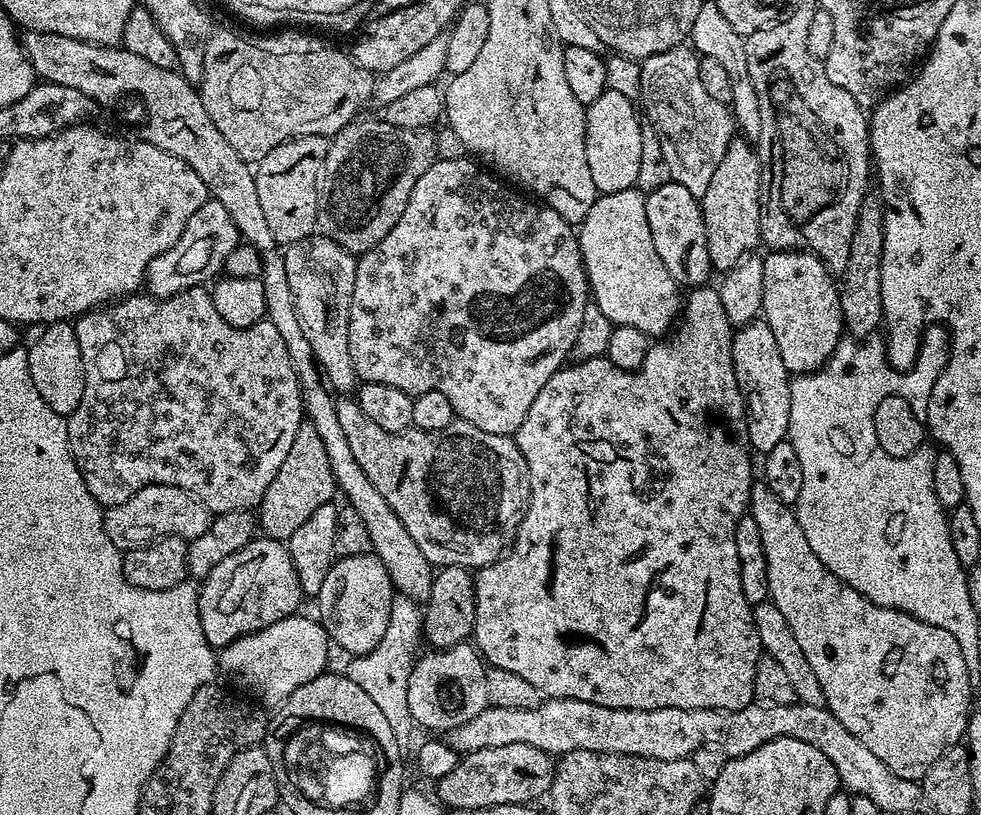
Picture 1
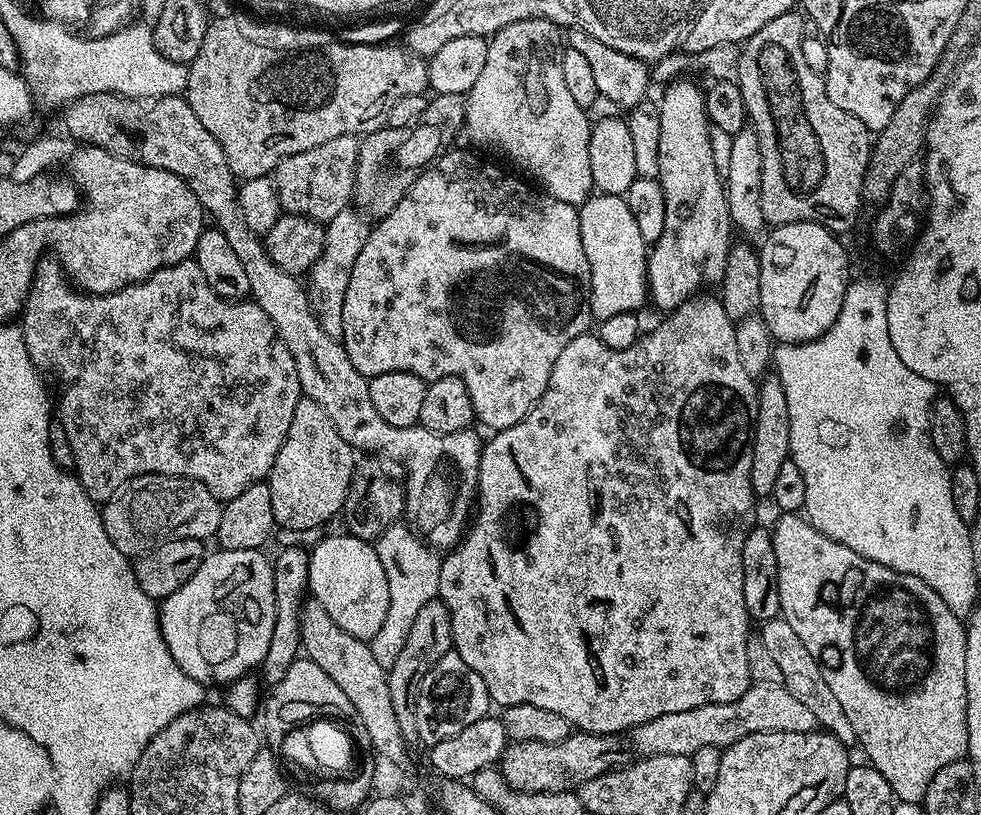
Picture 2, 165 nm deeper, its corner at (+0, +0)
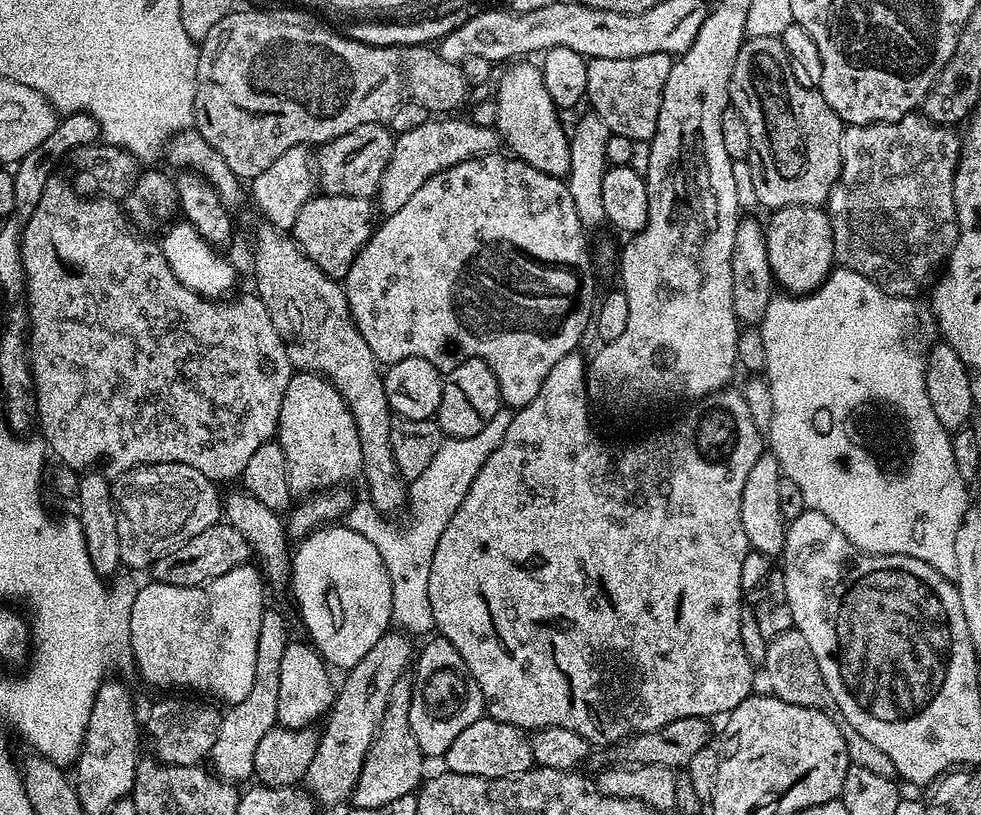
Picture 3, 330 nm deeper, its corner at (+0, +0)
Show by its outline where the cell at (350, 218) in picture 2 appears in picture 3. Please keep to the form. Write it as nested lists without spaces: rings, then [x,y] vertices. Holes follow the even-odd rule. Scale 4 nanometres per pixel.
[[[430,118],[422,126],[414,126],[414,130],[406,130],[395,137],[394,150],[382,174],[378,193],[378,208],[379,211],[381,208],[384,216],[394,214],[394,210],[402,210],[402,205],[417,192],[422,182],[426,182],[426,178],[458,162],[464,162],[475,156],[484,156],[501,147],[502,141],[495,128],[478,126],[468,118],[452,119],[456,118]]]

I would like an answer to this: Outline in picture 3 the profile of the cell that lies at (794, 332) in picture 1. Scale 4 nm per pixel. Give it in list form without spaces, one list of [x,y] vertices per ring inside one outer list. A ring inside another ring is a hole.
[[[786,206],[775,209],[769,216],[772,217],[766,220],[766,250],[770,254],[770,266],[777,285],[788,294],[812,292],[831,274],[837,263],[836,233],[827,211],[823,207]]]

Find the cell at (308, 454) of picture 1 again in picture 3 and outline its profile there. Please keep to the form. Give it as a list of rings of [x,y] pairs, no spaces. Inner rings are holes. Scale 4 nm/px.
[[[297,371],[290,378],[290,386],[286,386],[286,394],[282,394],[282,410],[278,410],[275,439],[282,446],[282,454],[286,454],[286,478],[293,497],[307,498],[318,492],[327,492],[329,488],[347,485],[347,480],[361,475],[364,466],[362,446],[358,442],[354,418],[338,389],[316,372]]]

